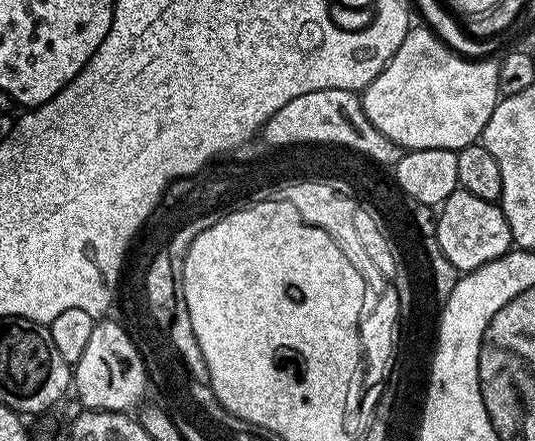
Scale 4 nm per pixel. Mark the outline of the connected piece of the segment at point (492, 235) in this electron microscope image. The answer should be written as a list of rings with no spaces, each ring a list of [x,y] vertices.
[[[458,188],[440,205],[437,215],[435,237],[443,255],[456,266],[458,273],[473,272],[512,249],[513,235],[507,218],[494,201],[477,198]]]

